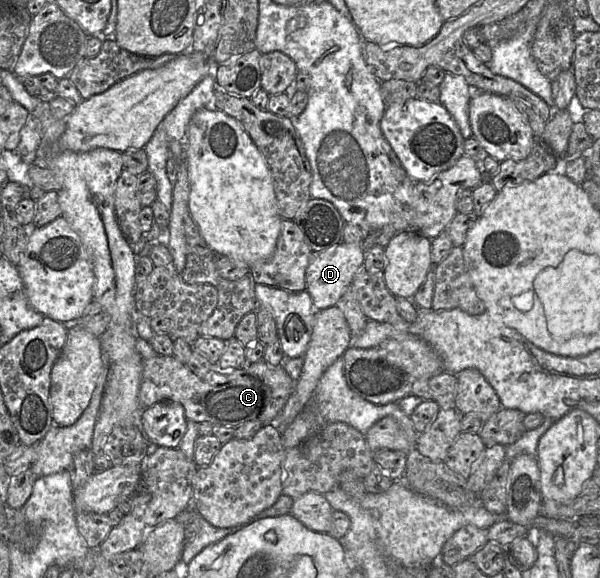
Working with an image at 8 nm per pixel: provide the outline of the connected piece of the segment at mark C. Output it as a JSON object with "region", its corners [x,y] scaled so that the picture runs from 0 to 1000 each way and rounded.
{"region":[[[258,616],[238,621],[230,696],[235,708],[243,708],[270,694],[292,694],[305,702],[313,728],[392,742],[417,728],[460,732],[492,663],[470,631],[453,633],[438,623],[397,640],[368,642],[358,637],[332,654],[288,616]]]}

